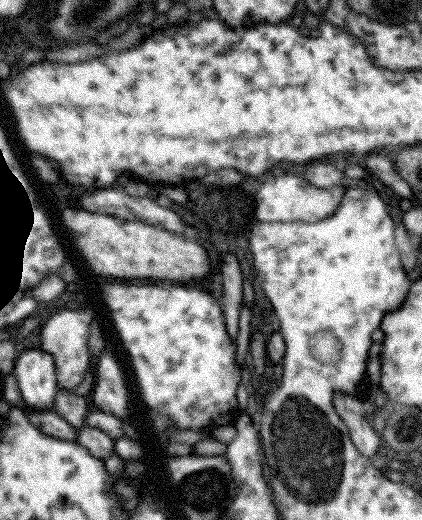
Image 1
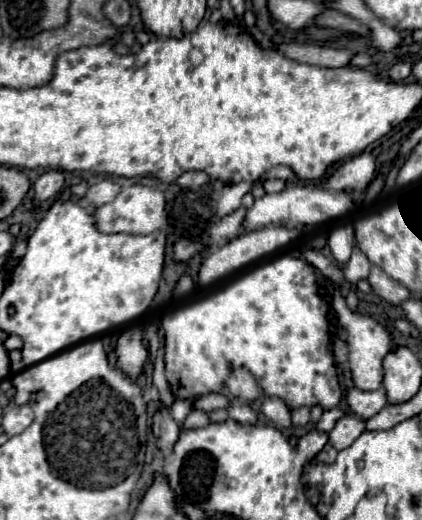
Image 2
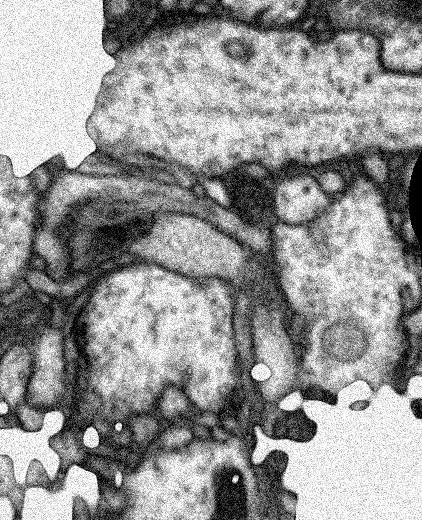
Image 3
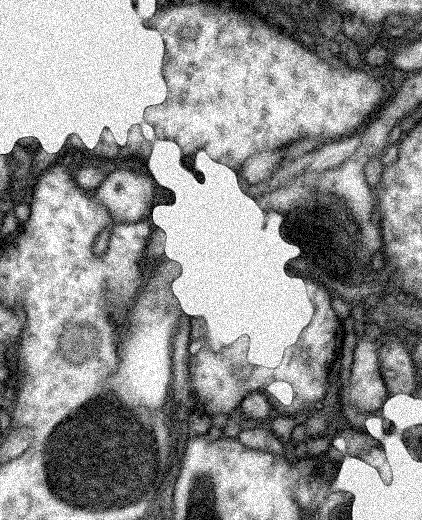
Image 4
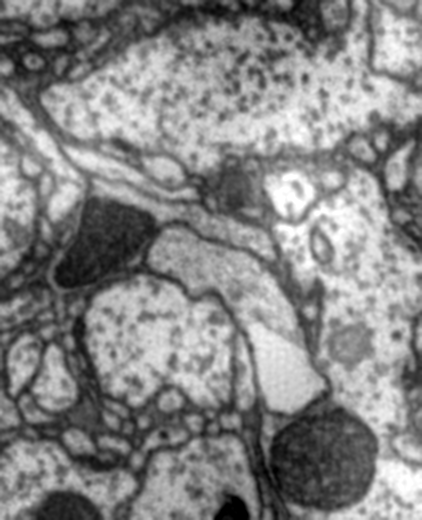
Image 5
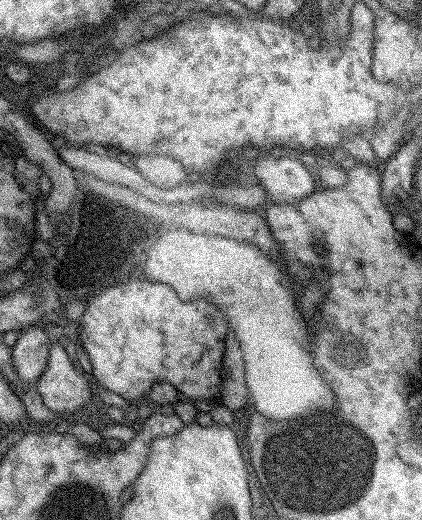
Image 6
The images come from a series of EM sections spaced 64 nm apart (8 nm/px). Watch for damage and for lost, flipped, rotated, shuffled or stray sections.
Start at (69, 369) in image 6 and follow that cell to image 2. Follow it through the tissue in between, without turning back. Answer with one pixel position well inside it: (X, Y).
(368, 339)

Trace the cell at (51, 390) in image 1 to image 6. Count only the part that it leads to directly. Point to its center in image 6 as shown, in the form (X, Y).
(31, 355)

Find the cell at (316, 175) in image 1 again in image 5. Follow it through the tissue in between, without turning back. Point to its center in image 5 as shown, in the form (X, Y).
(332, 180)

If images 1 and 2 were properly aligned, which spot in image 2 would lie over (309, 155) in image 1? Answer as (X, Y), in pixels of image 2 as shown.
(120, 170)

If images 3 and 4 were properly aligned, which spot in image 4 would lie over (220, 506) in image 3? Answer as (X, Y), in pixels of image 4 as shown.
(213, 507)

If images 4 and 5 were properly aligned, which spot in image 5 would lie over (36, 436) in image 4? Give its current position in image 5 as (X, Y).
(382, 434)

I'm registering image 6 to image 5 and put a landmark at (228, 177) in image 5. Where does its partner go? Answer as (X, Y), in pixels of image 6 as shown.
(224, 168)

